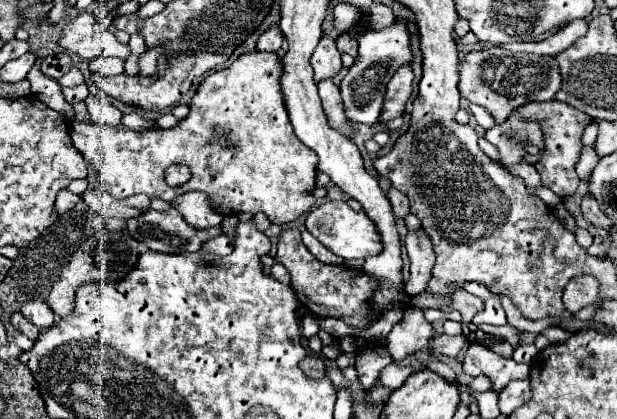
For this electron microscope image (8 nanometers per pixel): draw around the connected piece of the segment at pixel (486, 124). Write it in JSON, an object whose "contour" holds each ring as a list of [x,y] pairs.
{"contour":[[[470,104],[470,112],[474,114],[474,118],[476,118],[476,122],[484,128],[484,130],[488,130],[488,128],[492,128],[496,122],[494,122],[494,118],[492,118],[492,114],[490,112],[486,112],[484,108],[478,108],[476,104]]]}

